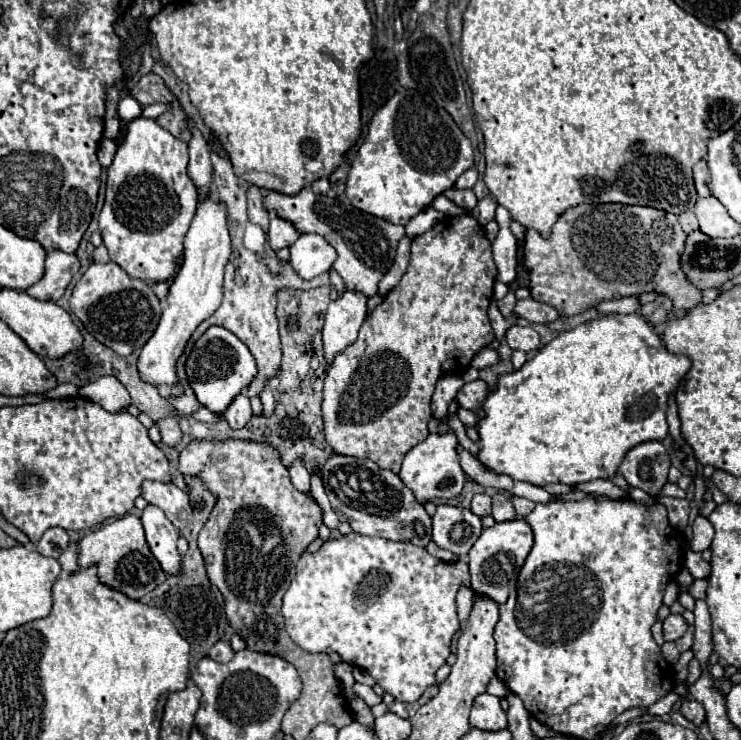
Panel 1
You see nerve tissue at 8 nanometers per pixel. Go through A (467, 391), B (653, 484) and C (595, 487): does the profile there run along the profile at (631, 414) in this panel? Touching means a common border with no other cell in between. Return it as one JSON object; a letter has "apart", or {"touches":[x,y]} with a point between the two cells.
{"A":{"touches":[482,403]},"B":{"touches":[633,447]},"C":{"touches":[591,480]}}

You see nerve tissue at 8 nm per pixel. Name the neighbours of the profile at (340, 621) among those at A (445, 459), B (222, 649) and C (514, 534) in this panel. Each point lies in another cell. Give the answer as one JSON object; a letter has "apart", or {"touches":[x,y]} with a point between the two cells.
{"A":"apart","B":"apart","C":{"touches":[468,570]}}

